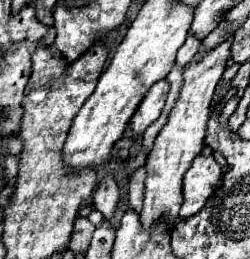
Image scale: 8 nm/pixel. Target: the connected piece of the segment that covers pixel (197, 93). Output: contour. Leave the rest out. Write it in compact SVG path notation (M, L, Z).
M226 36L224 42L220 42L216 48L204 52L200 60L190 60L184 66L182 72L182 88L178 92L178 98L168 114L166 124L158 132L154 146L146 160L146 190L144 190L144 208L140 212L140 220L144 226L152 226L160 214L168 218L168 224L174 226L174 220L178 218L180 210L180 182L184 176L184 170L188 170L192 158L196 158L204 148L204 136L206 136L206 124L210 118L210 102L214 96L214 90L226 70L226 60L230 58L230 44L232 36Z

